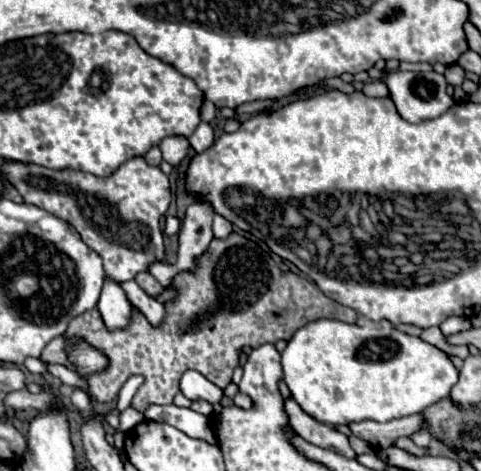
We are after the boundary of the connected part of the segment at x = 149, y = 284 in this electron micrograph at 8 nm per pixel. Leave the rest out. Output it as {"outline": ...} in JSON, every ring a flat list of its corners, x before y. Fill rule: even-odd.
{"outline":[[149,271,139,273,139,275,135,277,135,281,137,281,137,283,141,285,141,289,143,289,145,293,149,293,149,295,157,295,157,293,163,291,163,285,161,285,153,275,149,275]]}

